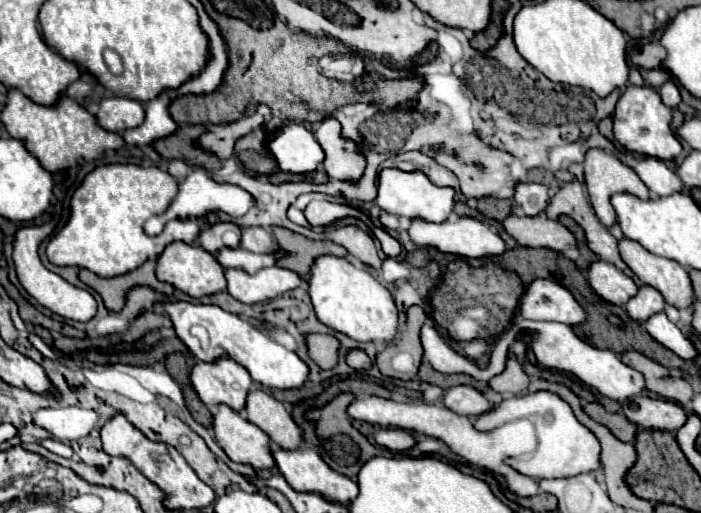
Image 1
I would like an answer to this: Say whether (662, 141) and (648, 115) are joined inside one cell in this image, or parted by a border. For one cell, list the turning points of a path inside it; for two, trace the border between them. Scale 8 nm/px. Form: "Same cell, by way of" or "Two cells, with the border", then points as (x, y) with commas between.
Same cell, by way of (654, 128)

